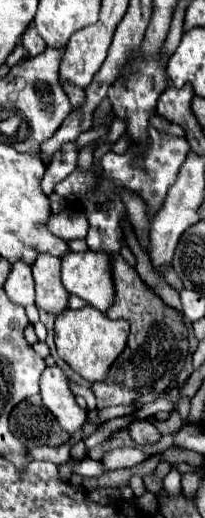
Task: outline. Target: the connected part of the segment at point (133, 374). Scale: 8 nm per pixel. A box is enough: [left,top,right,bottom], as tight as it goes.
[91,255,189,409]

